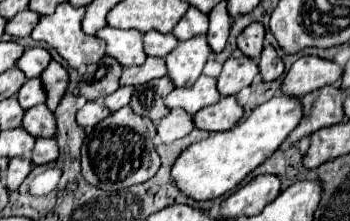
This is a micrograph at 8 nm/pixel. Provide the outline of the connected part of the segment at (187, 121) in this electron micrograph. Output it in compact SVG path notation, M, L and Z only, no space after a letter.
M183 108L171 110L165 118L161 118L157 122L157 134L165 144L171 144L179 138L185 138L193 128L195 128L193 118Z

